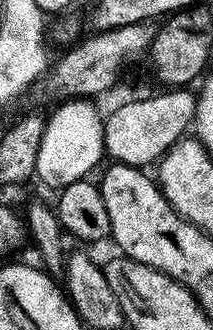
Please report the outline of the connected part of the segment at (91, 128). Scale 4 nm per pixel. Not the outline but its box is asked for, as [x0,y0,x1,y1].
[34,99,104,187]

